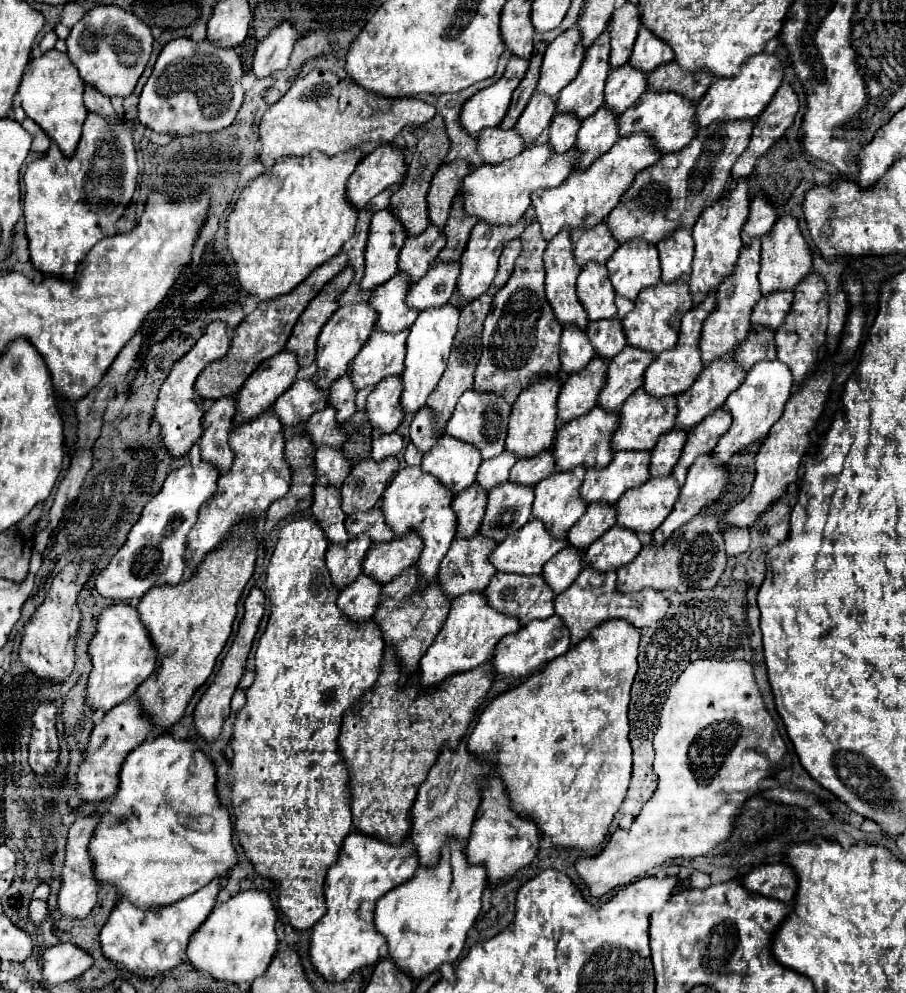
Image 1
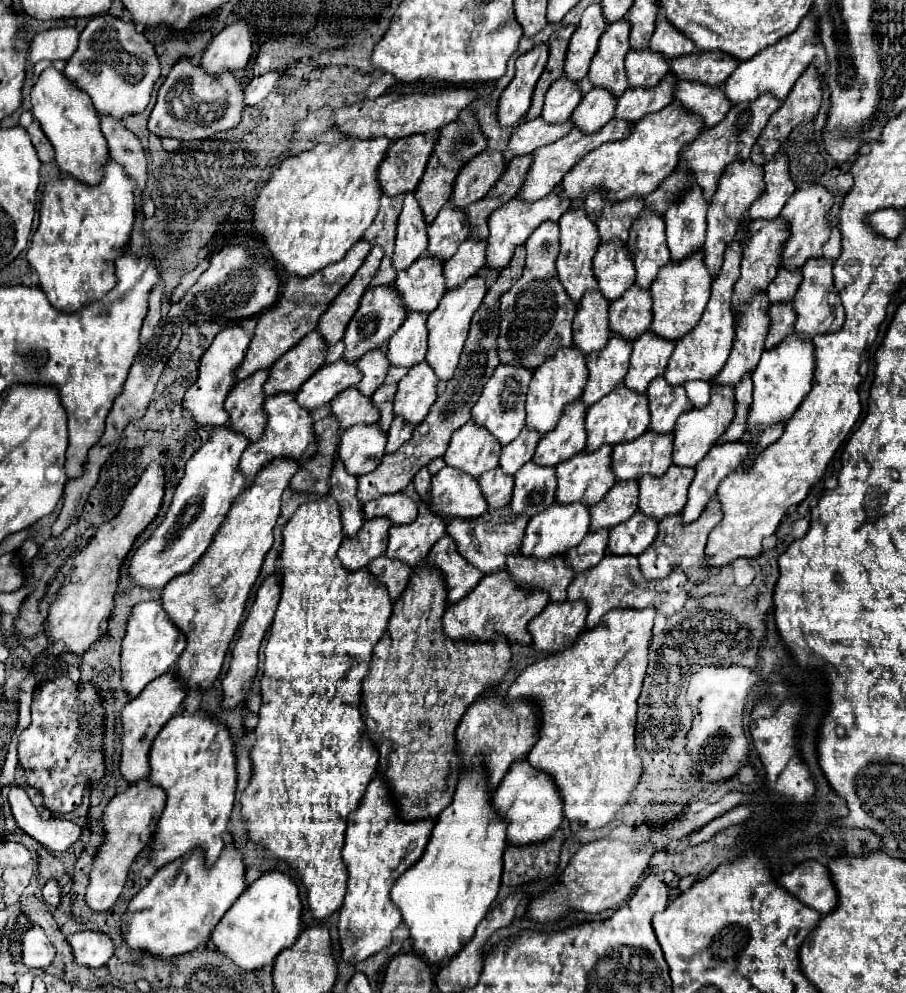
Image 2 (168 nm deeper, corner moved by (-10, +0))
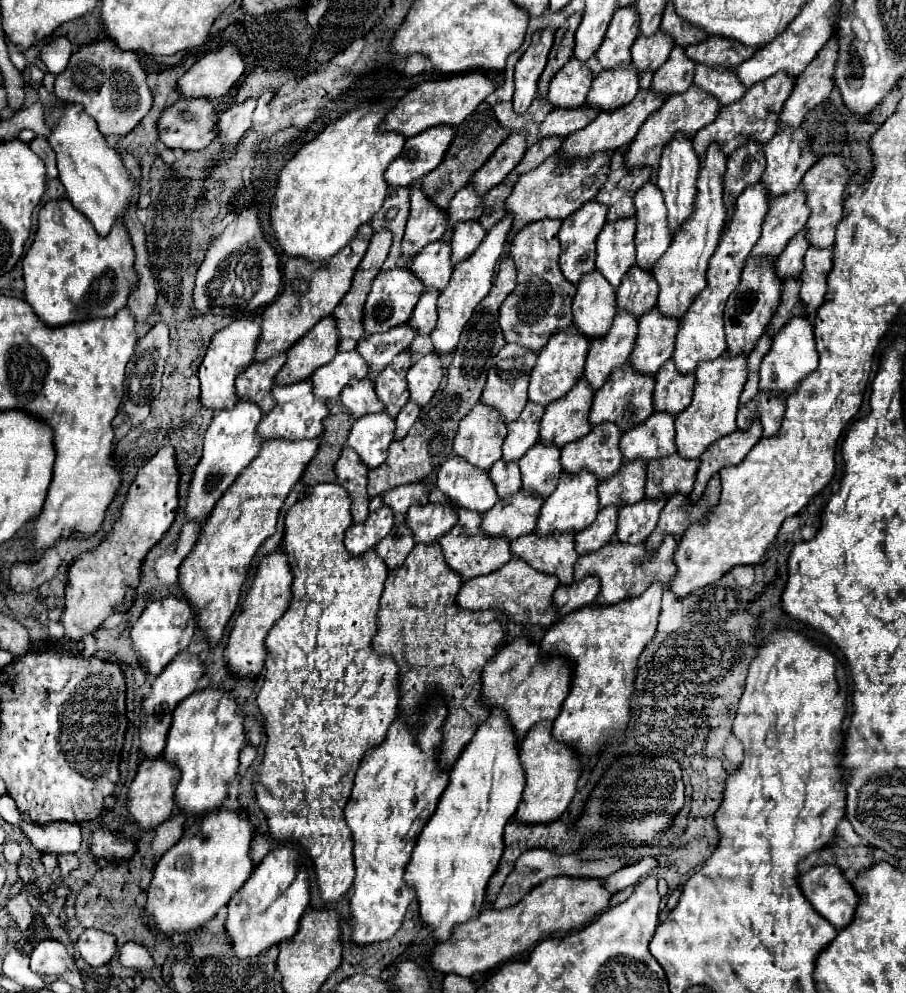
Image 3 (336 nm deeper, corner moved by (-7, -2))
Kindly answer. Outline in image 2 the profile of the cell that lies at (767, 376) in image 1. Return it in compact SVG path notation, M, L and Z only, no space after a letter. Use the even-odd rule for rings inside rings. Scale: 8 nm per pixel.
M794 334L790 338L786 338L786 342L782 342L782 346L776 346L774 350L764 350L758 368L752 374L752 382L754 382L754 400L752 406L748 410L748 418L746 418L746 430L754 428L754 426L774 426L774 424L786 424L794 412L798 410L798 406L802 404L802 400L806 398L806 394L810 392L812 386L812 374L814 374L814 346L810 346L810 340L802 340L802 338L794 338Z

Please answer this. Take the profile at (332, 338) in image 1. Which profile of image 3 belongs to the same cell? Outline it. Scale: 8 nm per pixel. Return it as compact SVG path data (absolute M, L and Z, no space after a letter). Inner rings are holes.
M395 266L391 270L379 272L377 278L371 284L371 292L365 302L365 316L363 316L363 328L367 334L387 332L399 324L405 324L411 318L411 312L423 294L423 284L417 276L411 274L411 268L407 266Z

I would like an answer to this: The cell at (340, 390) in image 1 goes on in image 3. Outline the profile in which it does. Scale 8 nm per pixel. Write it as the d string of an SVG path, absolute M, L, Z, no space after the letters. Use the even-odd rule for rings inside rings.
M405 322L383 334L365 336L357 344L357 352L369 362L371 376L377 376L387 366L387 362L391 362L399 352L411 346L415 336L417 336L415 330Z

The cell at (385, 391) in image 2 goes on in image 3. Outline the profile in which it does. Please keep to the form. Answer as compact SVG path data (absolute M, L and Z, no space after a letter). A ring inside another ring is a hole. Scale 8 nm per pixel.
M401 352L385 366L383 372L377 374L375 392L379 400L385 404L391 418L395 418L409 400L407 378L405 378L409 368L411 368L411 356L409 352Z

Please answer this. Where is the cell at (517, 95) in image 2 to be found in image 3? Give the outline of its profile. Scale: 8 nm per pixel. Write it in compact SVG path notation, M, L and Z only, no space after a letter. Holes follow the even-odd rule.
M543 28L533 34L533 42L527 48L527 52L519 58L515 66L515 96L513 96L513 108L517 114L523 114L535 94L537 94L537 80L547 64L547 54L553 46L555 28Z

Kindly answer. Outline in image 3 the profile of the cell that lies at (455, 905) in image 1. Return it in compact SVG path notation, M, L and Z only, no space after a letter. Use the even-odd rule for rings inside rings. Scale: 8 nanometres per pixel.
M493 706L489 718L479 724L471 742L463 748L461 756L455 760L449 772L449 784L439 798L435 814L425 824L417 838L413 858L407 866L405 880L415 888L419 914L423 922L433 930L435 940L447 940L455 924L461 924L481 910L487 880L493 876L499 856L503 854L503 830L509 818L515 814L521 792L525 788L525 774L519 760L519 738L513 734L511 722L501 706Z

